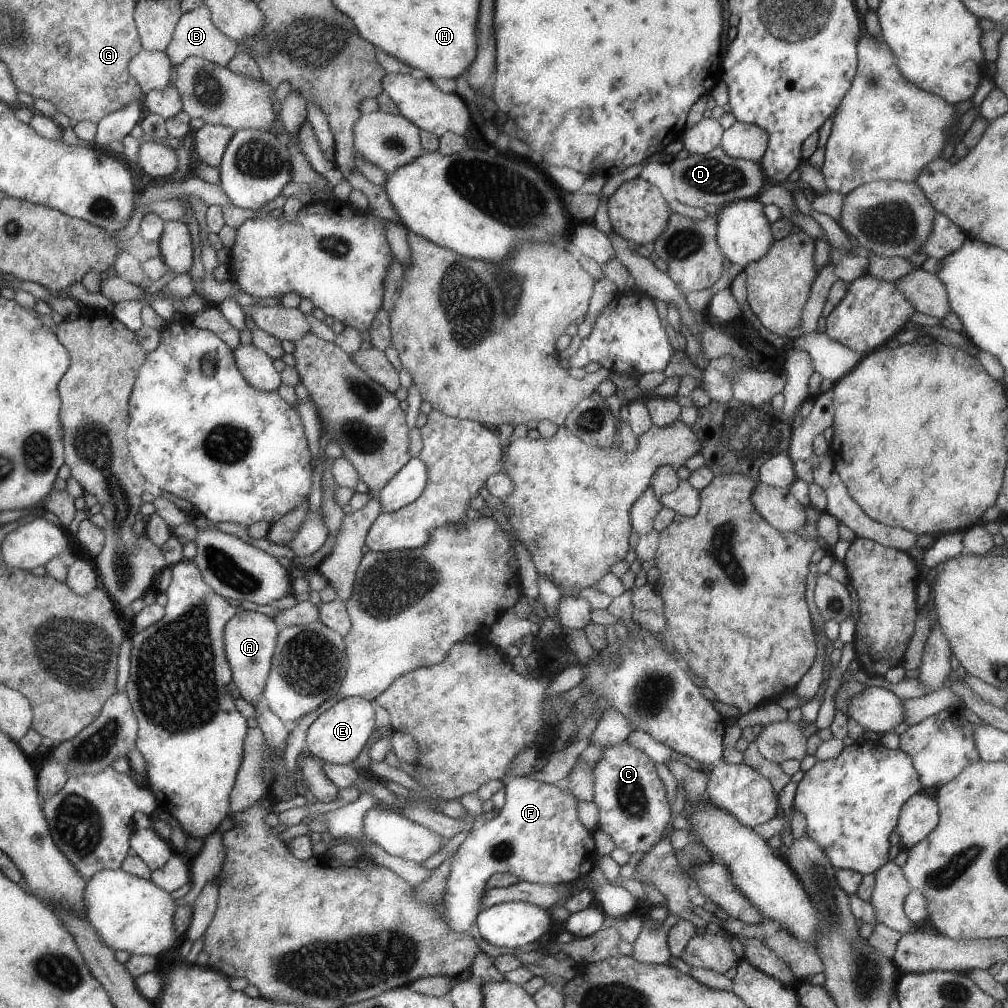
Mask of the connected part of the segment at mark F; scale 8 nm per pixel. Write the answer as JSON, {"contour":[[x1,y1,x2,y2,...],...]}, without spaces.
{"contour":[[525,777,509,780,504,788,505,805,498,816,474,828,453,856,442,899,442,918,457,933,466,933,468,926,474,924,480,909,483,910,481,900,489,890,488,880,494,873,510,873,517,876,518,881,557,885,576,882,580,876,586,876,594,866,594,838,590,834,590,828,579,819,579,800,568,789]]}

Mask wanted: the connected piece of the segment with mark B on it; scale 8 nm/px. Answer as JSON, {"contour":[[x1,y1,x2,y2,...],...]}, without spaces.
{"contour":[[204,4,194,10,182,13,180,20,177,22,172,40,164,52,169,56,173,66,184,62,186,57,200,57,210,62,226,66,229,60,238,54,238,51,240,51,240,48,237,42,229,36,226,36,226,33,223,33,213,23,212,13]]}

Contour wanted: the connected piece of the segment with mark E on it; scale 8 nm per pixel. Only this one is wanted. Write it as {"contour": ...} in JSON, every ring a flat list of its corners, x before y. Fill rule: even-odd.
{"contour":[[359,696,344,697,332,708,325,710,309,726,306,750,323,762,348,765,365,750,367,742,374,736,373,733,377,728,376,716,374,701]]}

